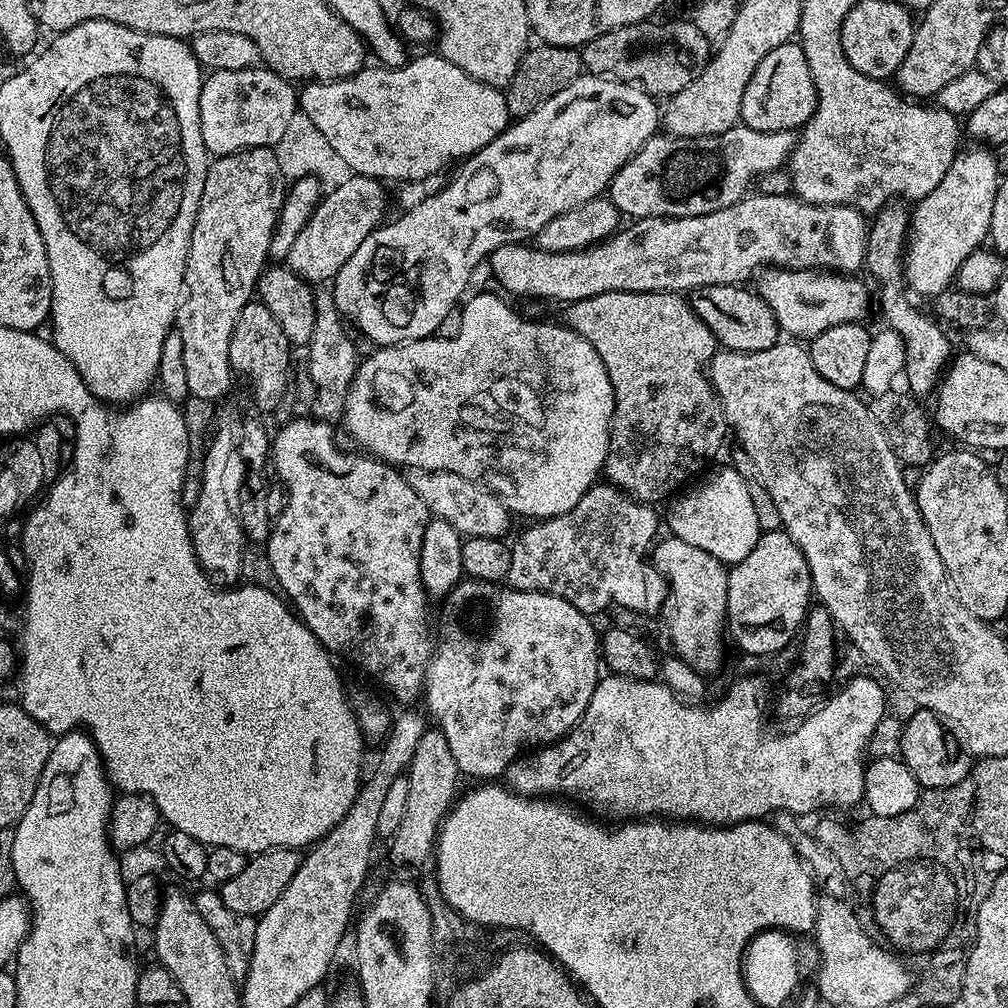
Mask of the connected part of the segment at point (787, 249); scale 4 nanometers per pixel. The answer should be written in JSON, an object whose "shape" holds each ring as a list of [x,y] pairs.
{"shape":[[[749,194],[734,206],[726,206],[726,210],[714,210],[714,214],[706,214],[705,216],[673,216],[671,218],[646,216],[633,219],[629,224],[632,224],[629,228],[627,226],[621,227],[615,236],[610,236],[607,240],[603,240],[600,244],[594,244],[590,248],[583,248],[580,252],[547,252],[528,242],[502,244],[498,250],[492,252],[490,257],[492,276],[505,288],[505,290],[503,289],[505,293],[513,292],[516,296],[537,296],[540,300],[571,302],[573,300],[581,300],[582,298],[594,298],[598,294],[606,294],[607,292],[678,292],[684,294],[691,289],[710,286],[711,284],[743,285],[769,266],[774,268],[819,268],[821,270],[828,270],[833,267],[832,259],[835,256],[835,271],[845,274],[856,274],[864,268],[869,221],[866,219],[865,213],[858,211],[857,208],[851,208],[849,204],[830,204],[827,206],[807,204],[805,200],[800,199],[795,194],[787,196]]]}

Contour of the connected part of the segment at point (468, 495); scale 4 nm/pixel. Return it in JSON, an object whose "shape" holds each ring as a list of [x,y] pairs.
{"shape":[[[405,468],[403,474],[406,482],[410,482],[410,490],[414,490],[414,494],[426,502],[429,513],[435,519],[450,522],[450,526],[454,526],[454,530],[458,530],[461,536],[490,538],[505,535],[510,519],[508,507],[484,485],[462,478],[462,474],[423,472],[420,468]]]}

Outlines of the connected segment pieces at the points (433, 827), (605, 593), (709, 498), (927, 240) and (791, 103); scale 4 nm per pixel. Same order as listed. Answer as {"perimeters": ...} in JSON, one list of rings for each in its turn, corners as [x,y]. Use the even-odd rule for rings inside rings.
{"perimeters":[[[[432,726],[418,738],[418,746],[412,755],[412,763],[406,769],[409,797],[406,800],[405,817],[387,845],[388,852],[396,856],[400,864],[424,864],[433,859],[441,823],[457,799],[456,783],[462,780],[458,762],[450,754],[450,746],[440,729]]],[[[610,483],[593,484],[574,507],[566,510],[566,514],[529,523],[532,525],[516,541],[511,541],[507,587],[523,592],[545,592],[557,596],[585,614],[604,612],[611,604],[617,604],[628,612],[641,612],[644,616],[654,615],[670,600],[667,580],[656,565],[646,559],[657,539],[656,527],[659,524],[661,527],[662,524],[661,517],[660,520],[656,517],[656,511],[653,505],[632,499],[621,488],[616,488]]],[[[725,466],[721,472],[706,477],[697,488],[691,488],[685,496],[677,495],[667,505],[667,531],[682,542],[690,542],[690,546],[698,546],[698,550],[706,550],[706,554],[718,558],[725,566],[742,562],[742,558],[754,550],[761,533],[748,481],[742,478],[739,468]]],[[[965,147],[957,152],[950,170],[946,170],[946,178],[930,194],[915,201],[911,209],[904,250],[904,283],[917,297],[935,298],[938,293],[949,291],[962,262],[988,240],[994,190],[1002,174],[995,155],[987,147],[972,147],[976,148]]],[[[789,42],[778,46],[778,50],[770,50],[762,62],[758,62],[758,70],[746,85],[746,94],[742,94],[742,110],[739,123],[750,130],[759,132],[796,132],[804,127],[816,109],[816,87],[814,78],[810,78],[810,66],[806,66],[806,54],[798,42]]]]}

